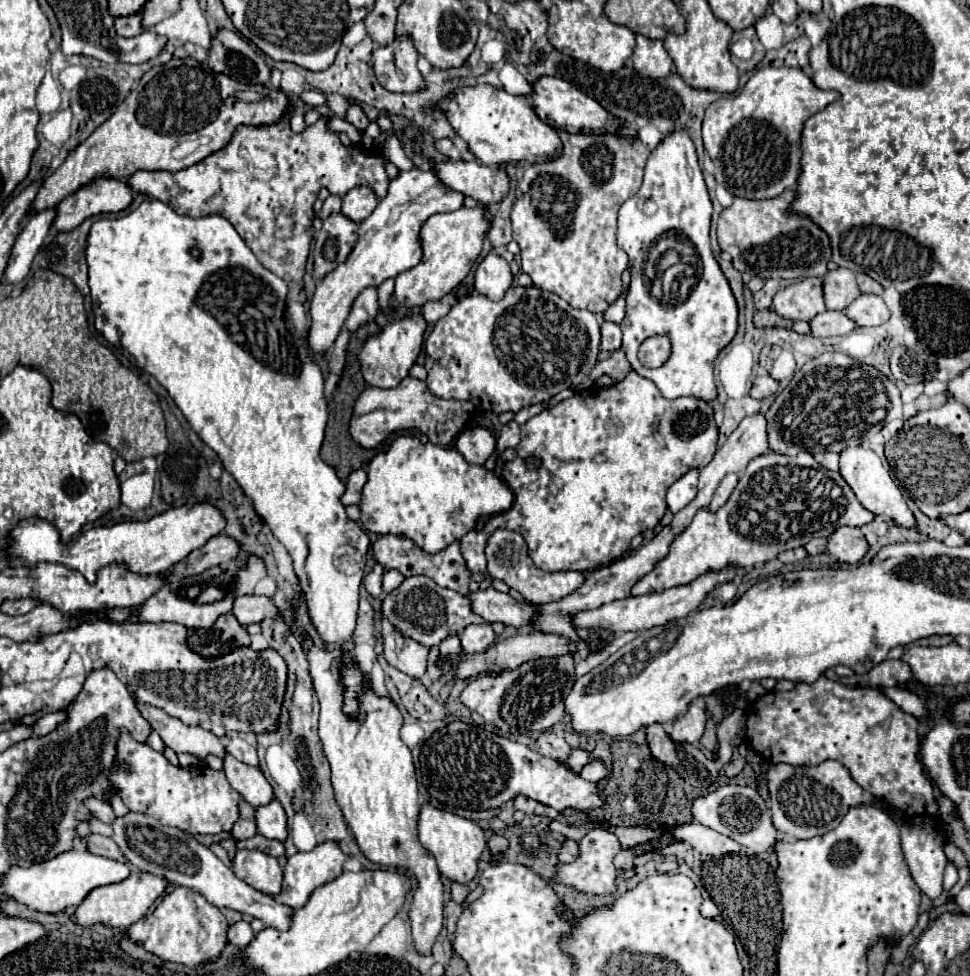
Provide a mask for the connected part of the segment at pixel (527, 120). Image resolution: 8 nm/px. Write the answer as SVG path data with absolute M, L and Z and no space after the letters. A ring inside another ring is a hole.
M475 85L457 89L439 107L447 113L453 129L469 145L471 153L485 165L501 167L517 161L531 165L561 155L563 143L559 133L535 115L531 97L509 95L491 85Z

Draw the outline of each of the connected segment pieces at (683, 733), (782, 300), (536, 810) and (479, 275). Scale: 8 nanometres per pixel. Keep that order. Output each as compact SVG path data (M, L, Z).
M691 703L685 715L677 717L673 723L667 725L667 735L671 741L677 743L699 743L705 731L705 709Z
M809 277L789 285L775 295L773 309L785 319L811 321L815 315L825 311L823 281Z
M517 797L515 799L515 809L521 809L523 813L527 813L527 815L547 815L547 809L549 807L545 807L545 805L541 805L541 803L537 803L537 801L533 801L533 799L527 799L527 797Z
M493 251L475 269L475 289L491 301L503 299L511 283L513 275L509 271L509 263Z

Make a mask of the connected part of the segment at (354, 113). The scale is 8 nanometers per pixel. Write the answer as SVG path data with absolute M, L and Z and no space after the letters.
M357 103L349 105L349 109L347 109L347 121L353 123L353 125L355 125L357 129L361 129L361 131L369 125L369 119L367 119L365 111L363 111L361 105L357 105Z

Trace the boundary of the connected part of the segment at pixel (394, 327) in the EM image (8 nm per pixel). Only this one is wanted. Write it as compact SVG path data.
M409 315L403 319L397 319L395 323L389 323L383 327L383 331L377 337L367 339L359 353L359 363L361 363L361 373L365 381L373 387L397 387L407 375L409 369L413 367L417 355L423 349L423 333L425 333L425 319L421 315Z

